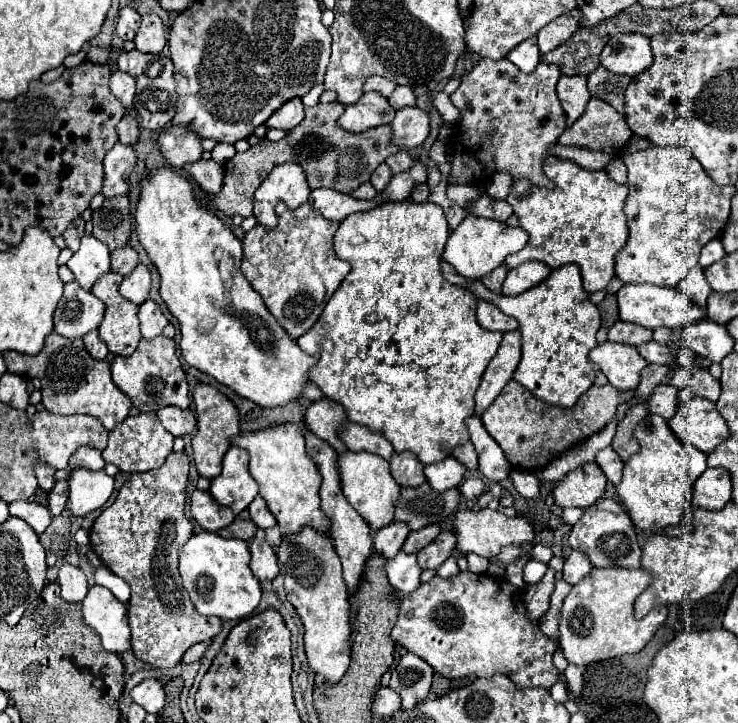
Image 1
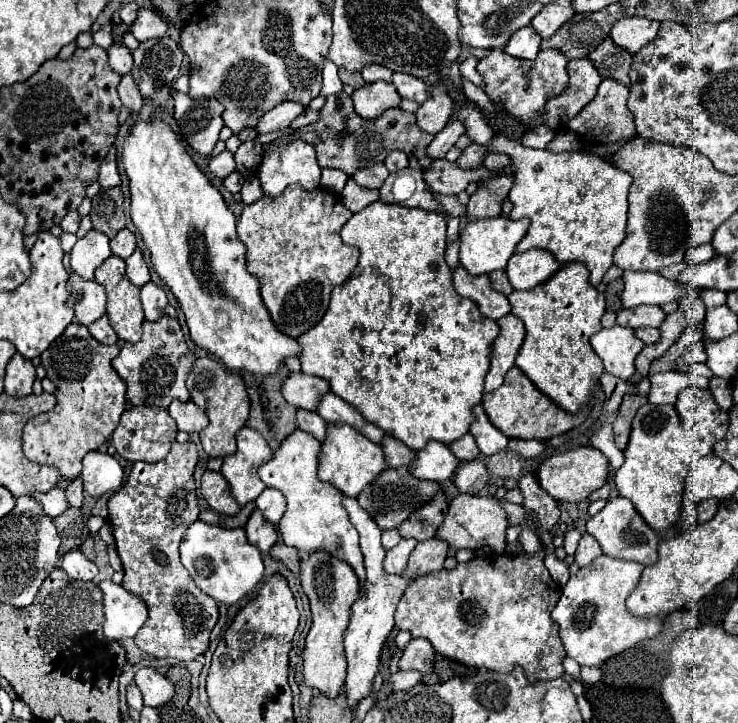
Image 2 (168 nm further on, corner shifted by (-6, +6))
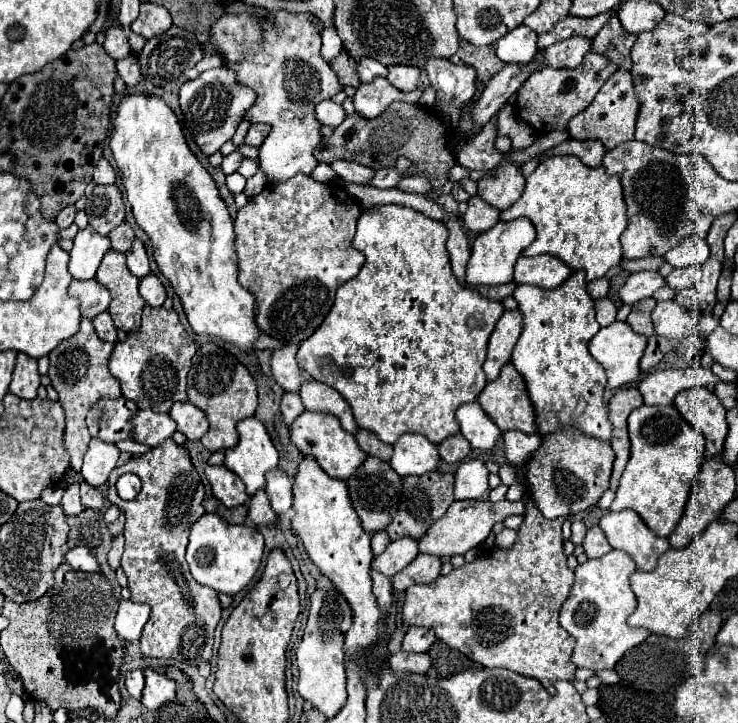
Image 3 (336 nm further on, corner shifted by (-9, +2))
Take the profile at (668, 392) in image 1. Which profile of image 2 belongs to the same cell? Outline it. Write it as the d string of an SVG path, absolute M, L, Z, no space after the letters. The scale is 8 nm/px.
M660 372L650 378L650 392L648 400L650 404L676 404L678 392L688 388L690 380L686 372Z

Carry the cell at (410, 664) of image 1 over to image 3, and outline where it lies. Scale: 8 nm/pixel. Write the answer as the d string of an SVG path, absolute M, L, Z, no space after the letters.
M409 626L403 638L403 650L405 652L427 652L433 642L435 642L435 632L431 628Z

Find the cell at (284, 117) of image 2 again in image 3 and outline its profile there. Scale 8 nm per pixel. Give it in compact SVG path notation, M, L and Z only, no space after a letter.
M251 124L249 132L245 136L245 144L259 148L263 144L263 140L269 136L269 132L271 132L269 124Z

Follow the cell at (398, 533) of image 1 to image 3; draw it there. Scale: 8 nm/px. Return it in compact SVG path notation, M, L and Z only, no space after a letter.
M385 530L375 532L375 534L373 534L373 540L371 540L373 552L375 552L375 554L381 554L381 552L387 548L387 544L389 544L389 542L391 542L391 540L389 540L389 536L385 534Z

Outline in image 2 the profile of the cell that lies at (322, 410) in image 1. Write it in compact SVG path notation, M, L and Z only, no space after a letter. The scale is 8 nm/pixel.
M290 374L282 386L286 402L296 408L318 412L318 404L324 394L330 392L330 384L318 376L308 374Z

